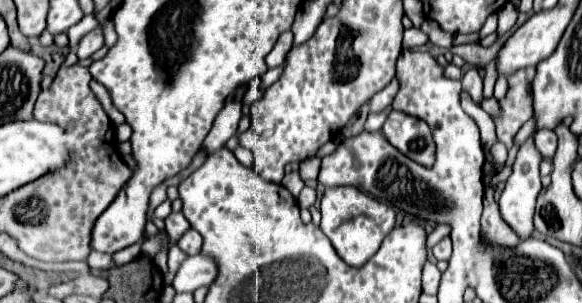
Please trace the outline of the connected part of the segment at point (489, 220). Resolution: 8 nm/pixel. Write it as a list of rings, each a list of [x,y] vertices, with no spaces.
[[[505,165],[500,173],[496,173],[492,180],[486,184],[484,194],[484,212],[482,212],[482,232],[488,238],[490,244],[504,244],[504,246],[516,246],[520,242],[518,234],[512,232],[512,228],[502,220],[498,204],[494,200],[494,188],[500,181],[506,181],[512,172],[512,166]]]

